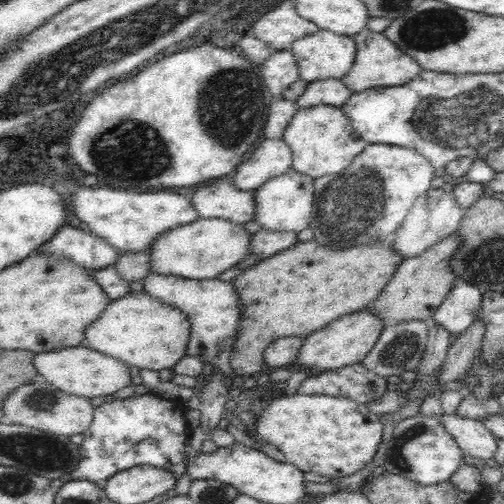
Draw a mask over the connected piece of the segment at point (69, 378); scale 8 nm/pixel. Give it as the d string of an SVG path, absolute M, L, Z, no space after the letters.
M82 344L46 352L46 354L36 354L34 366L40 376L62 392L84 398L104 397L133 384L130 378L130 366Z

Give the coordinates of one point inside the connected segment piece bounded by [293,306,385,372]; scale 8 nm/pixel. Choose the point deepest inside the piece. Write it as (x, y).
(345, 341)

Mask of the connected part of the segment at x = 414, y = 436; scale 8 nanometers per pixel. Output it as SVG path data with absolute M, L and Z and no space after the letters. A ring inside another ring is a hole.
M416 414L398 422L393 429L385 451L383 470L428 486L449 480L463 463L463 458L461 448L446 432L440 418Z

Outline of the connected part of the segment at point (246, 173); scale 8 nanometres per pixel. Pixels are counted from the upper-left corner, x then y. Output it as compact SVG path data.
M284 138L264 140L246 158L228 178L240 190L255 190L292 169L292 151Z

